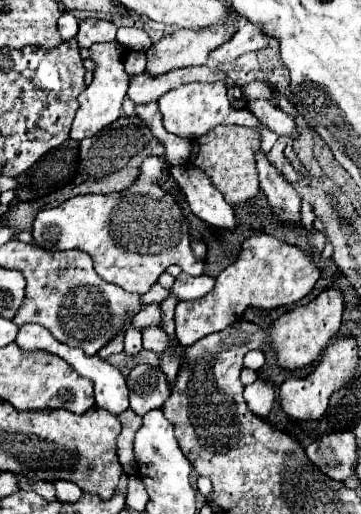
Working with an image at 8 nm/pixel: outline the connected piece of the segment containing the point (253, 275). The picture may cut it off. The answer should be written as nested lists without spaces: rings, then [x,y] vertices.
[[[266,233],[250,237],[244,241],[240,257],[216,277],[216,285],[210,295],[204,295],[198,301],[180,301],[176,305],[174,321],[178,341],[184,347],[190,347],[198,339],[222,331],[230,323],[238,321],[244,309],[250,305],[260,309],[274,309],[280,305],[296,303],[312,291],[318,277],[320,269],[314,265],[312,257],[298,247],[282,243]]]

